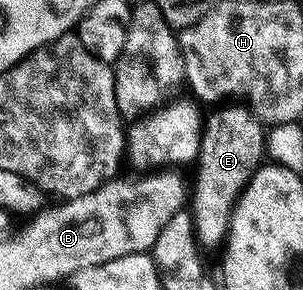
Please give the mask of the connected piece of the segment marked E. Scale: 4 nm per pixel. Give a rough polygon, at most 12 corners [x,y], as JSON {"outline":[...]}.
{"outline":[[247,107],[207,117],[190,192],[205,249],[227,237],[236,201],[266,160]]}

